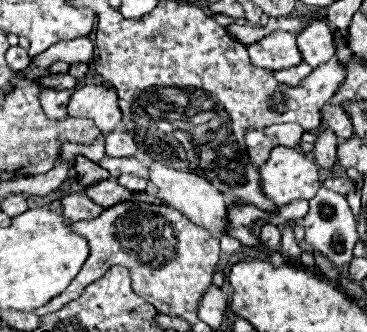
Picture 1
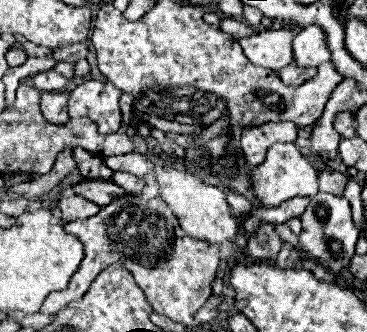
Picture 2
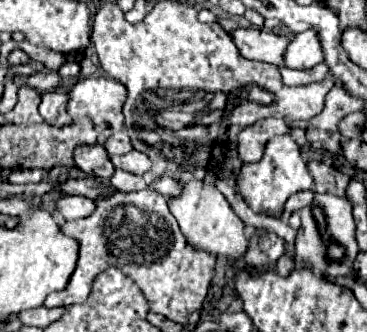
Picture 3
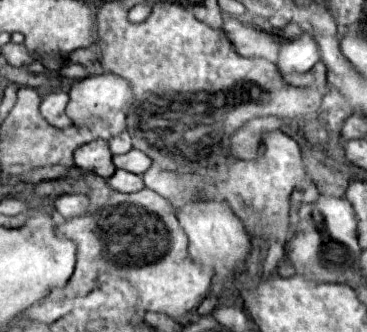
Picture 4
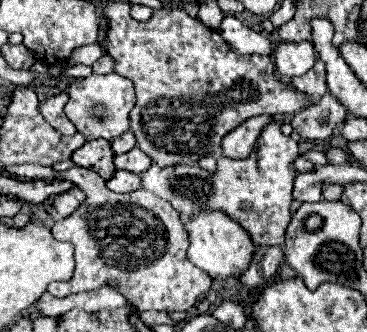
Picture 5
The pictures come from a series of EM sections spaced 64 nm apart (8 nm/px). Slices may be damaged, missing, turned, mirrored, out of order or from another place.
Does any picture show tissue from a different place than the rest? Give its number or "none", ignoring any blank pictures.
none

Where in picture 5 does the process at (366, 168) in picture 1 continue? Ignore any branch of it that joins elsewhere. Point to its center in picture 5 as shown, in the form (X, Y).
(363, 151)

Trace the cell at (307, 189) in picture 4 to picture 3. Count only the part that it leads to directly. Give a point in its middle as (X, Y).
(299, 201)

